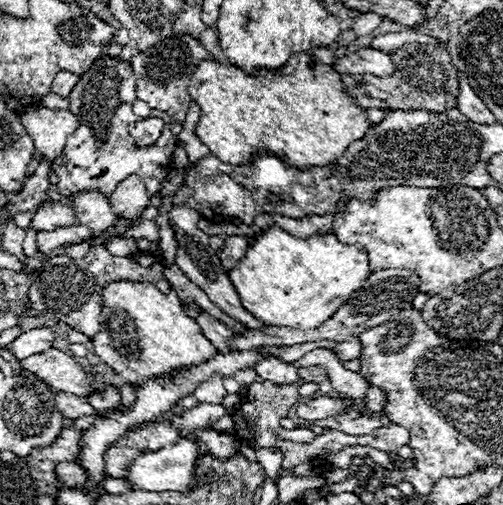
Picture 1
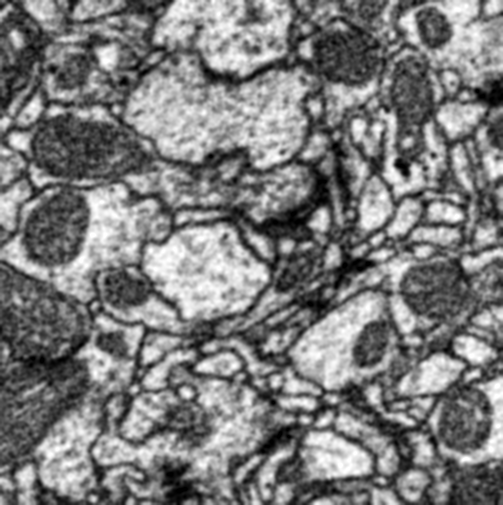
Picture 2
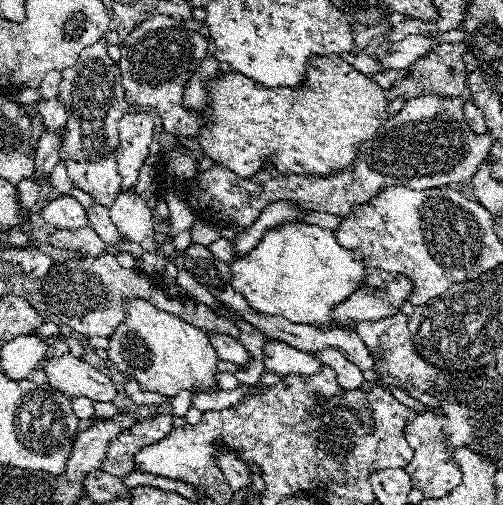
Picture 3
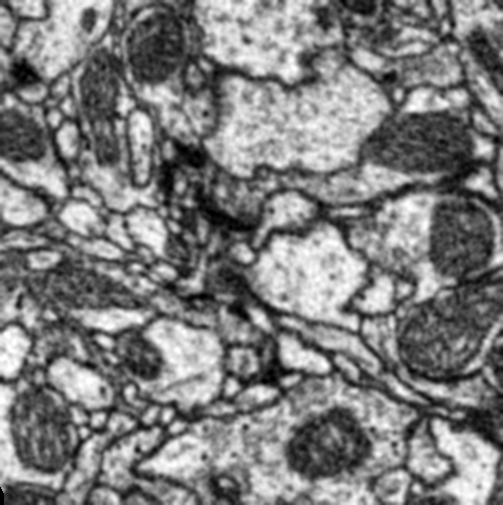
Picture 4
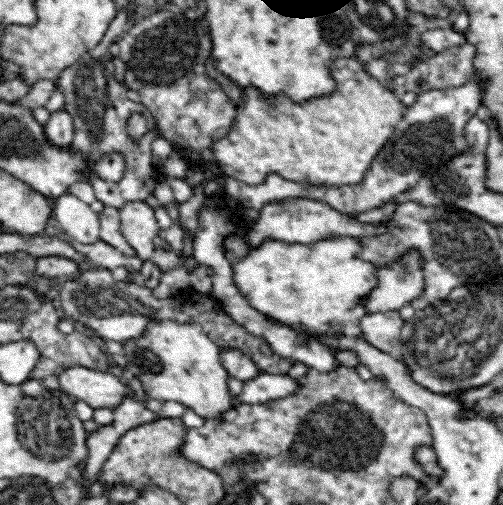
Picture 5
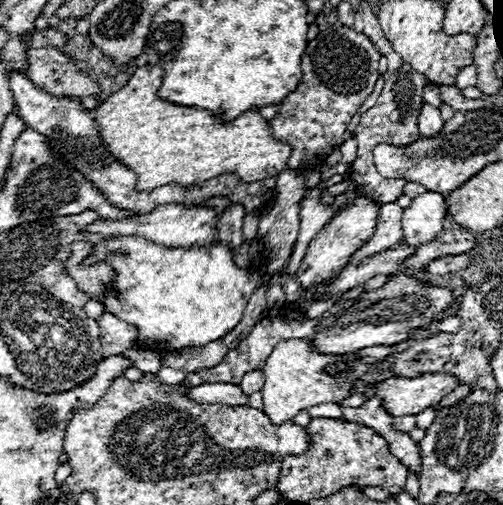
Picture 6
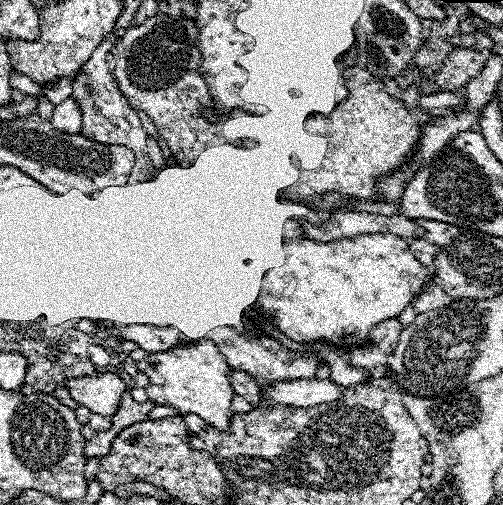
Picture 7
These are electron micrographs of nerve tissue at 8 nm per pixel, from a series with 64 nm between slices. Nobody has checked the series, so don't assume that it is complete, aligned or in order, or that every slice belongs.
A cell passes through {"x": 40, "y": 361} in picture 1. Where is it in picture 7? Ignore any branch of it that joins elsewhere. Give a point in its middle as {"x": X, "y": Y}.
{"x": 103, "y": 394}

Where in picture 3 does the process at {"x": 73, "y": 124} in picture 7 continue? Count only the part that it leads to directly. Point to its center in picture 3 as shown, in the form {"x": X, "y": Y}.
{"x": 49, "y": 149}

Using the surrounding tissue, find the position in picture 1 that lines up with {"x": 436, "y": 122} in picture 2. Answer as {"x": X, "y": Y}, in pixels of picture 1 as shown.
{"x": 74, "y": 127}

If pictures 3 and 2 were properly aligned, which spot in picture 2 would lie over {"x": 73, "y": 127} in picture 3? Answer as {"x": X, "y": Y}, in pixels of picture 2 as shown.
{"x": 429, "y": 127}

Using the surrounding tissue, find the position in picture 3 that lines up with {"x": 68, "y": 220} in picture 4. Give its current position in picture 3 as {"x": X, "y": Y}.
{"x": 61, "y": 218}

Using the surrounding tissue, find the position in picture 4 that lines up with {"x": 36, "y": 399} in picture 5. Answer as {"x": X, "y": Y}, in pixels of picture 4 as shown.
{"x": 32, "y": 402}

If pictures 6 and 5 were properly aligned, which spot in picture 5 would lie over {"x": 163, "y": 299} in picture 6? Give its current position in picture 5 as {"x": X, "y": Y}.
{"x": 338, "y": 288}

